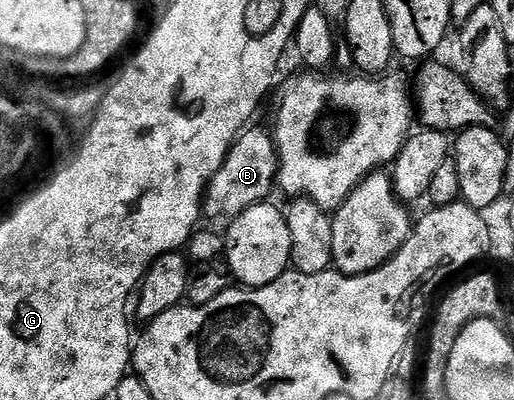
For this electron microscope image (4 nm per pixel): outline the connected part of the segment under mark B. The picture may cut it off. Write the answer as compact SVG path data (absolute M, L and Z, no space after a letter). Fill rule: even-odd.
M244 129L236 138L228 152L227 158L221 164L207 184L205 206L208 211L215 214L228 214L228 219L235 219L241 212L245 212L250 206L258 206L266 203L267 198L277 186L279 177L279 153L275 147L274 137L263 130Z

